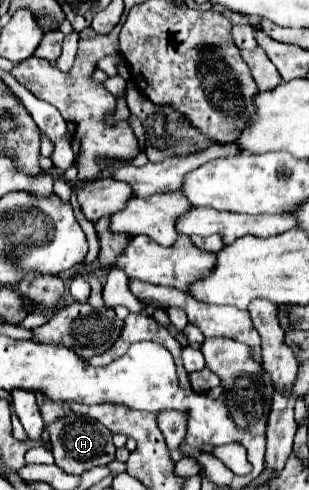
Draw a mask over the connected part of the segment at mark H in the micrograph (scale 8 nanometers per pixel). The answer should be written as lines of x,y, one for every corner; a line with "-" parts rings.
67,416
55,424
49,424
47,432
51,434
49,440
53,444
55,464
67,474
83,474
85,470
91,470
95,466
107,466
115,460
113,434
99,422
93,422
89,418
87,422
75,422
73,416

